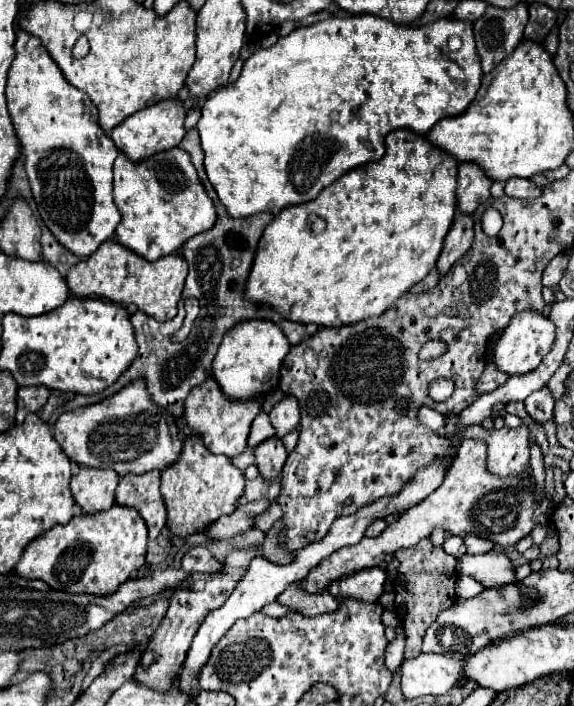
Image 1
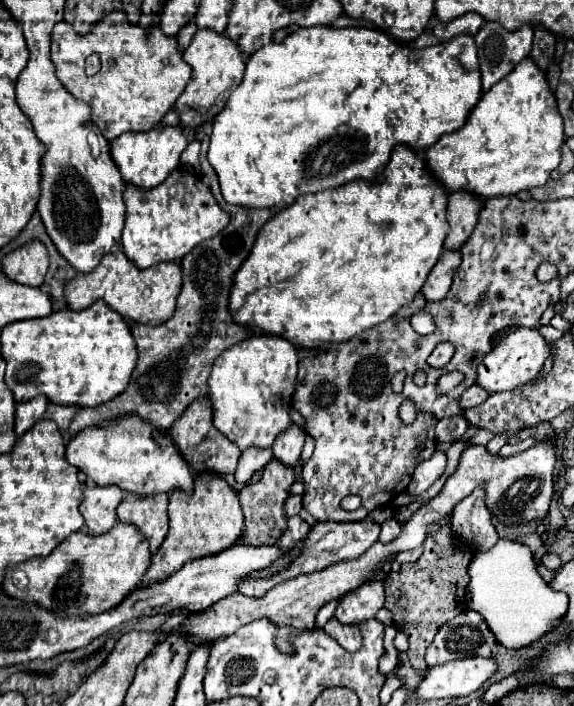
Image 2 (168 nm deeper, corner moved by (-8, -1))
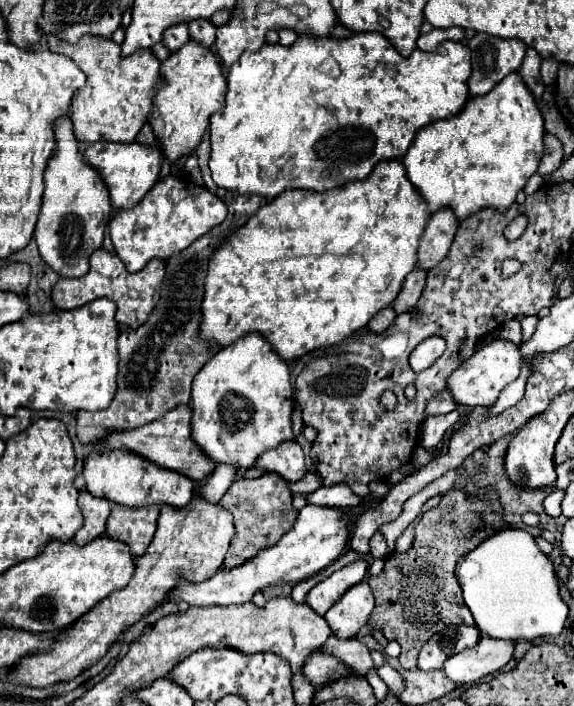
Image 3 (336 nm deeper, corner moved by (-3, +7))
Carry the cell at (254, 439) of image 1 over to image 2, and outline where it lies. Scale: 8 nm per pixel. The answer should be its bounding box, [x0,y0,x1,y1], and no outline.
[234,451,272,483]

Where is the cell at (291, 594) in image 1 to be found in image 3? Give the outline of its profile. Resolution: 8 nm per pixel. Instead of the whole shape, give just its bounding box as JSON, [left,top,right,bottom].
[323,635,373,675]

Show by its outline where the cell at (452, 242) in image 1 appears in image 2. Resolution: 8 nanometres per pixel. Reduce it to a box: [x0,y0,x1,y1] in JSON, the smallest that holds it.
[420,251,460,301]

